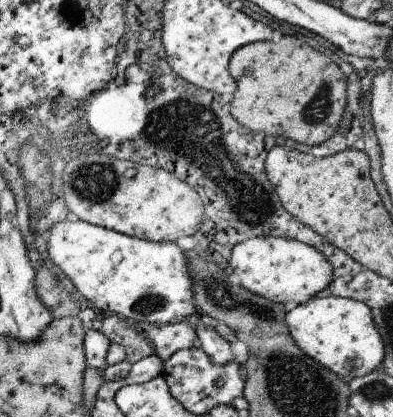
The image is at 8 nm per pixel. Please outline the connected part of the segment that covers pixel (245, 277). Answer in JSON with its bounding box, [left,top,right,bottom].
[231,236,333,304]

